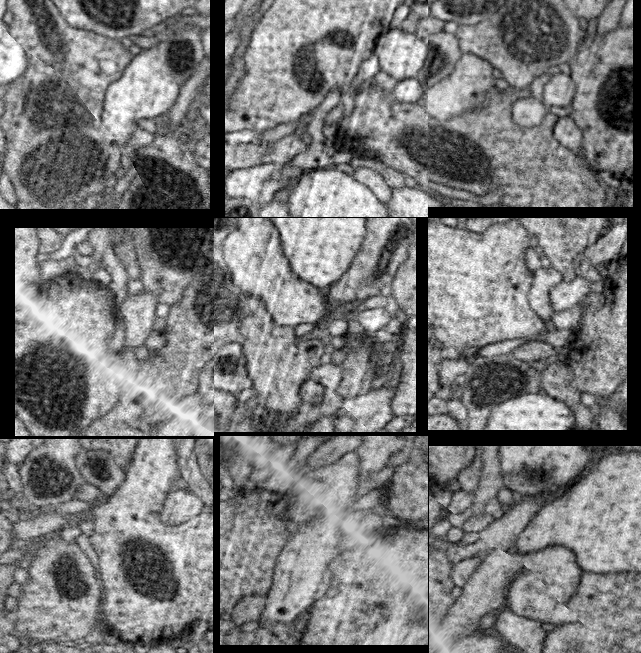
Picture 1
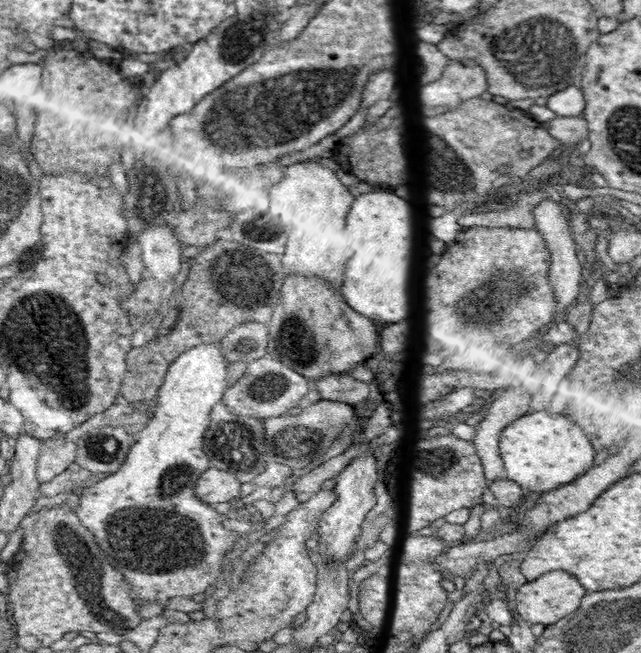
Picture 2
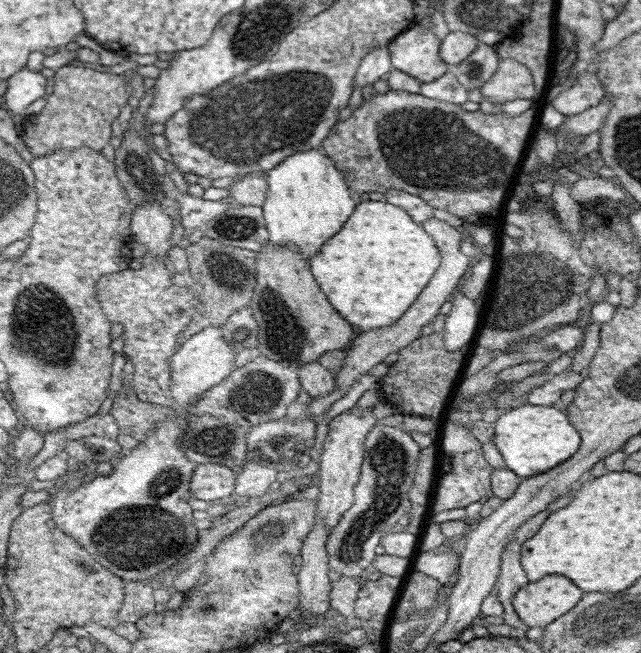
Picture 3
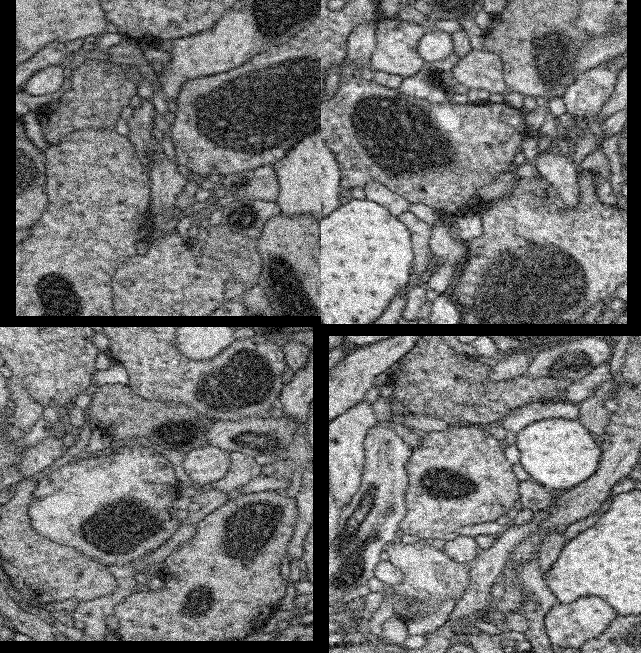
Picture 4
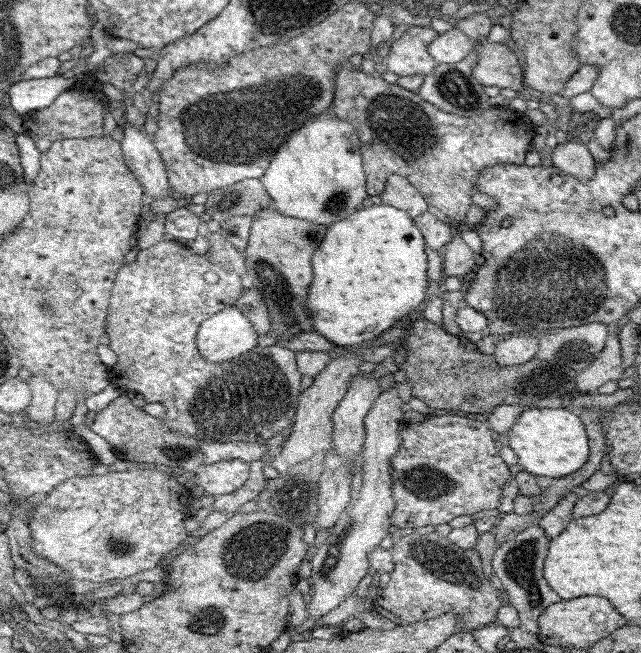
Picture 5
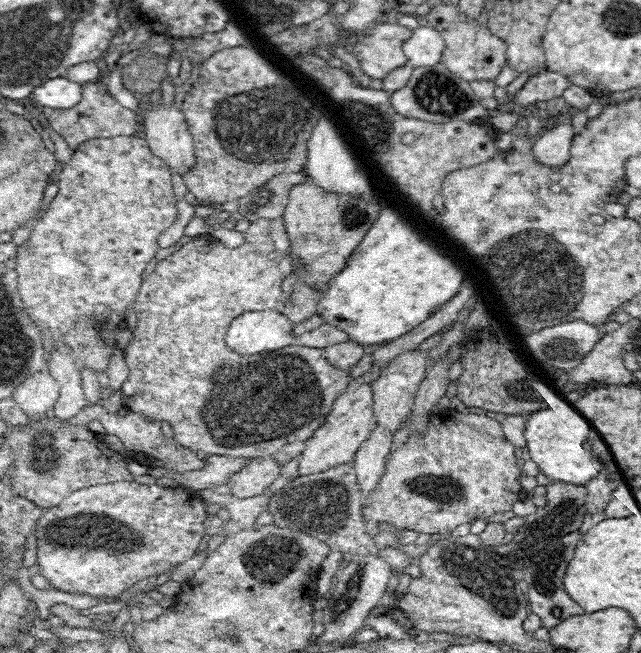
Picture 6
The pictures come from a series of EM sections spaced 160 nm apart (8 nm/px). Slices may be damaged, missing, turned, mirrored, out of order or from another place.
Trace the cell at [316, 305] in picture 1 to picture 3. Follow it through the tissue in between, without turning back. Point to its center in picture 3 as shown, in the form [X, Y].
[307, 202]

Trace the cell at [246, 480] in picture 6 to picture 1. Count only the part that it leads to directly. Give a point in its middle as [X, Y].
[181, 507]

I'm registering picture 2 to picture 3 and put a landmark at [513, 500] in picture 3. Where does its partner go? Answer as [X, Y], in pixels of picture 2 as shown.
[520, 506]

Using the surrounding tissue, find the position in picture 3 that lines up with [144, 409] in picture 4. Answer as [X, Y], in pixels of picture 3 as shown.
[160, 424]

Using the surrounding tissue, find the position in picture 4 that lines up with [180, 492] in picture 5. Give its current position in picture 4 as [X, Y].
[172, 479]

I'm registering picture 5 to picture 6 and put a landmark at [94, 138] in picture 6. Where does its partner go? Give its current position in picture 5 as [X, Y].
[69, 137]

